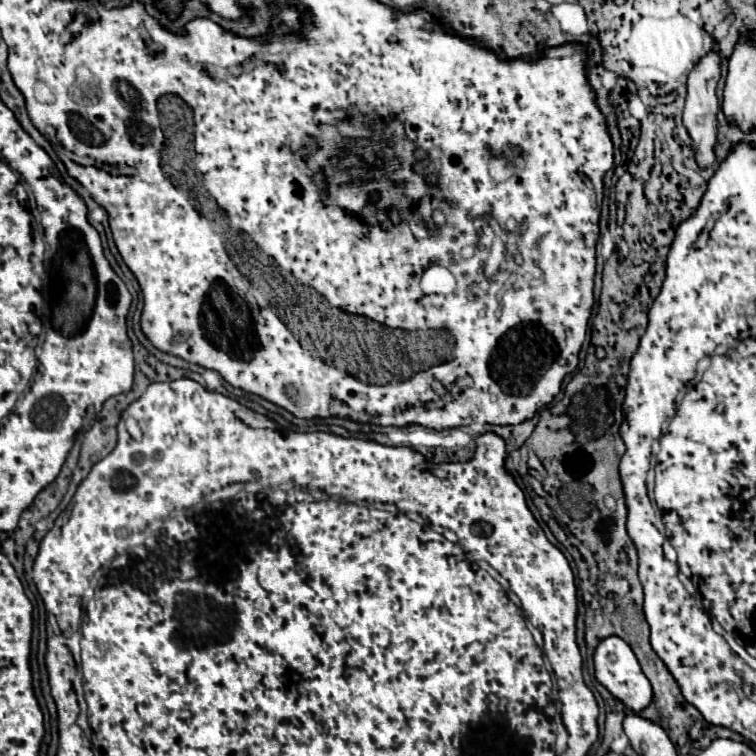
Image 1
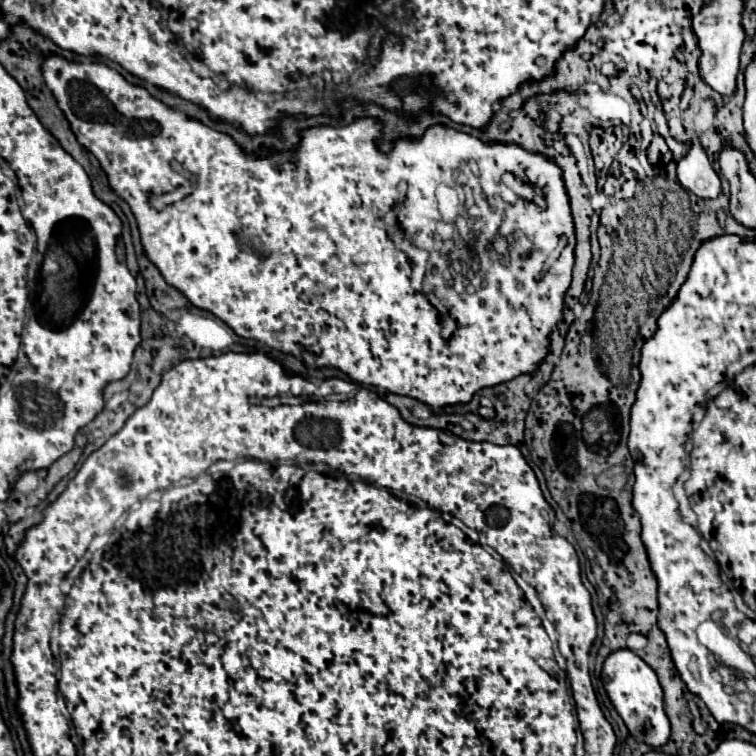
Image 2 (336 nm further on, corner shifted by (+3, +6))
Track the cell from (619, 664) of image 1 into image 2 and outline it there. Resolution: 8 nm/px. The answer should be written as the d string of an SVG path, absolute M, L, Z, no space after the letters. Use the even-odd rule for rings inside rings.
M632 650L612 652L604 662L602 682L604 682L604 688L610 696L616 712L620 714L620 718L624 720L626 728L636 738L636 742L644 742L644 744L654 746L654 748L660 748L668 742L670 720L664 712L662 686L658 682L656 672L640 656L636 656ZM638 730L648 730L648 732L638 732Z

